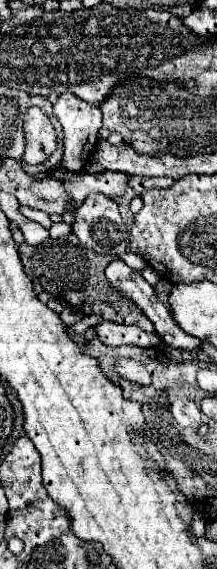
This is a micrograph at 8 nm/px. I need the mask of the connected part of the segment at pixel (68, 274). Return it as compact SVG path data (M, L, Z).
M71 234L69 238L49 238L39 246L29 246L27 242L23 242L19 246L19 256L23 268L27 270L33 282L39 282L51 294L59 294L59 298L69 302L79 312L101 314L105 320L117 324L135 324L147 332L155 332L151 320L135 304L131 304L119 292L111 290L105 278L105 268L111 262L111 258L115 258L113 254L97 254L93 250L87 250L79 244L77 236Z

